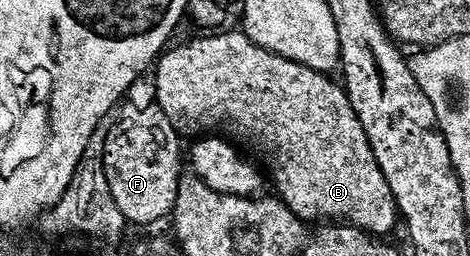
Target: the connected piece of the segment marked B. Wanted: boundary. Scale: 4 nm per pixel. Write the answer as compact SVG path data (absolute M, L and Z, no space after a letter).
M217 32L212 35L214 38L197 38L194 42L187 43L186 46L179 46L175 50L173 50L174 48L168 49L165 53L162 53L156 63L157 98L155 98L155 104L168 116L178 134L189 140L197 140L202 136L220 136L236 144L242 151L248 152L250 155L257 154L258 159L256 158L256 161L264 167L267 174L267 169L269 169L269 174L273 177L278 192L281 193L278 194L280 201L284 202L287 209L296 218L301 219L302 223L310 224L309 222L317 221L317 223L320 223L322 220L328 220L333 224L348 224L357 227L364 230L369 236L392 235L393 229L397 227L399 221L397 201L391 192L391 184L387 184L387 176L383 176L383 172L379 168L379 160L375 160L375 152L367 140L367 132L363 132L363 124L359 124L359 116L355 116L355 108L351 108L351 100L345 92L344 85L337 83L336 86L330 75L320 74L303 64L295 64L283 56L259 48L244 32L225 33Z

